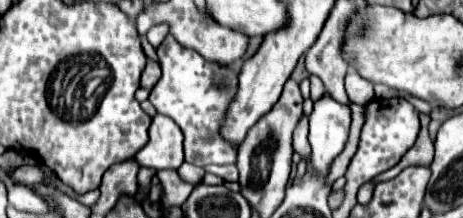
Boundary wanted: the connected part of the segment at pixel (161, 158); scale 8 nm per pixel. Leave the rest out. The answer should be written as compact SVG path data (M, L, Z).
M154 116L148 144L134 156L140 166L154 170L178 170L184 162L182 130L168 116Z

